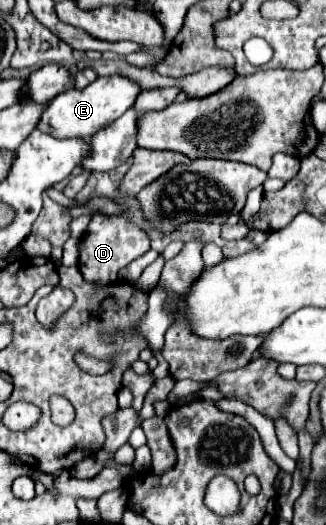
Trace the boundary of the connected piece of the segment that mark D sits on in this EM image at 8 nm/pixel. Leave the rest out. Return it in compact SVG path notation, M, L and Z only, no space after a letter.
M94 214L88 224L88 230L80 238L78 268L86 282L108 284L108 282L118 280L120 268L124 268L132 260L144 256L148 250L150 250L150 238L138 224L134 224L126 216L98 216L98 214Z

